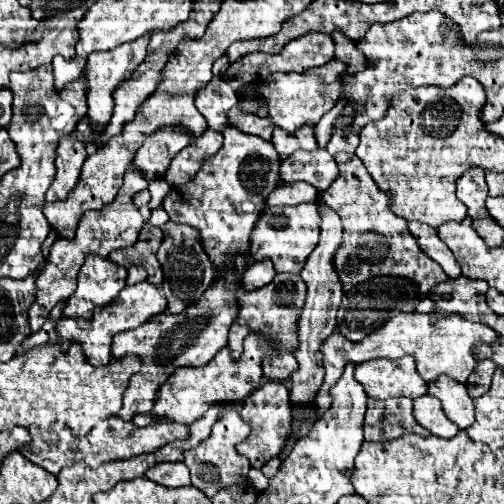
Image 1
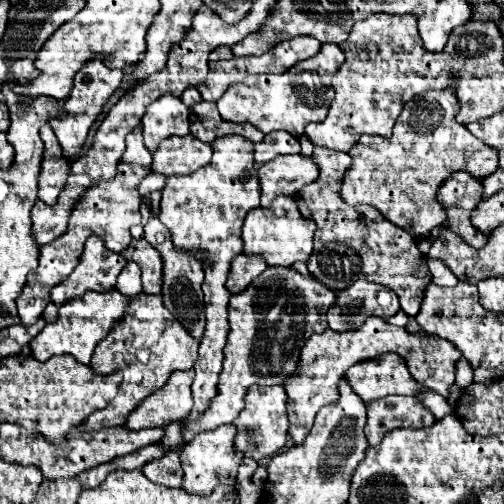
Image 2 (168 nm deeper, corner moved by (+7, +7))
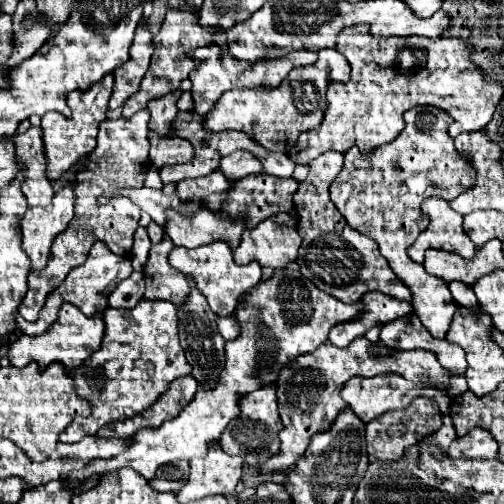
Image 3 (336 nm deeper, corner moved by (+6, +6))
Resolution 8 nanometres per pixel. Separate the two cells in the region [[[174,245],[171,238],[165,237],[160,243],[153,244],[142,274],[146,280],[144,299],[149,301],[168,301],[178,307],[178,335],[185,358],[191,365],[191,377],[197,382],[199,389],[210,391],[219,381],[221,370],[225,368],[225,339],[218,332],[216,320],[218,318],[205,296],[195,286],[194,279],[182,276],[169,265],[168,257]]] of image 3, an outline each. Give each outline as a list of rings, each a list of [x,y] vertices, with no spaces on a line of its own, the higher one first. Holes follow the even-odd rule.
[[[165,237],[160,243],[153,244],[142,274],[146,280],[146,291],[144,299],[149,301],[168,301],[178,308],[185,305],[187,298],[191,294],[191,288],[187,282],[186,276],[182,276],[176,269],[169,265],[168,257],[174,245],[171,238]]]
[[[186,277],[191,294],[187,298],[185,305],[177,310],[178,315],[178,335],[181,348],[184,349],[185,358],[191,365],[191,377],[197,382],[199,389],[210,391],[219,381],[221,370],[225,368],[225,339],[218,332],[216,320],[218,318],[209,304],[205,300],[205,296],[195,286],[194,279]]]

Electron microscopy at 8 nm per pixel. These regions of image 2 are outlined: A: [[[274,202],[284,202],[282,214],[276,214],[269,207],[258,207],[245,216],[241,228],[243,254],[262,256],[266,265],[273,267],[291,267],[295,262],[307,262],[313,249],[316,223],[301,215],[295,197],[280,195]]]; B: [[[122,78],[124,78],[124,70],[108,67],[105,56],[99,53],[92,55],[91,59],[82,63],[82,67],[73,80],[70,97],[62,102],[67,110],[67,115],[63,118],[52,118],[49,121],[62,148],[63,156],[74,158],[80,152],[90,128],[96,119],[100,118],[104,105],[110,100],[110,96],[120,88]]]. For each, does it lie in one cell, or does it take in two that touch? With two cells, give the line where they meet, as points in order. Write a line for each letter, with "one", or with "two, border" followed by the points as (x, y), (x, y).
A: one
B: one

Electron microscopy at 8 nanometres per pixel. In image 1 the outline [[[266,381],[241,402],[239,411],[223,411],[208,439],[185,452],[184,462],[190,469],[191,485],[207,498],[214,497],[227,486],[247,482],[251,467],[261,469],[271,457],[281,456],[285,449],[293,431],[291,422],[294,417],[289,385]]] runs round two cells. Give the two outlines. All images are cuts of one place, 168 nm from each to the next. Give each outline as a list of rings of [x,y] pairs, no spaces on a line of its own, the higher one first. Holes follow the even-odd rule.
[[[266,381],[241,402],[239,410],[243,421],[250,426],[250,434],[242,443],[238,443],[236,449],[247,457],[251,467],[255,469],[261,469],[271,457],[281,456],[293,431],[291,422],[294,417],[294,404],[290,400],[289,385],[284,382]]]
[[[238,410],[223,411],[219,420],[214,423],[208,439],[204,439],[195,449],[187,450],[184,454],[185,465],[190,469],[191,485],[199,489],[207,498],[211,498],[227,486],[247,482],[251,465],[247,457],[241,455],[236,447],[238,443],[247,439],[249,434],[250,426],[243,421]]]

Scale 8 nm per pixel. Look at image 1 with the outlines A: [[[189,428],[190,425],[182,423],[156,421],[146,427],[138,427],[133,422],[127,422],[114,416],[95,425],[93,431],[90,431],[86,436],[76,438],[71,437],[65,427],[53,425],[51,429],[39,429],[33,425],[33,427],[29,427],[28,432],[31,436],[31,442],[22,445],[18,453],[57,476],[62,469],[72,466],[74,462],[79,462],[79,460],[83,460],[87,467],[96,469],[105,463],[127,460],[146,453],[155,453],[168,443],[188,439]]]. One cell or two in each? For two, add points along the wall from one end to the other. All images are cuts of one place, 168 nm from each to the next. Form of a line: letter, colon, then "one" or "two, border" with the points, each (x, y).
A: one

